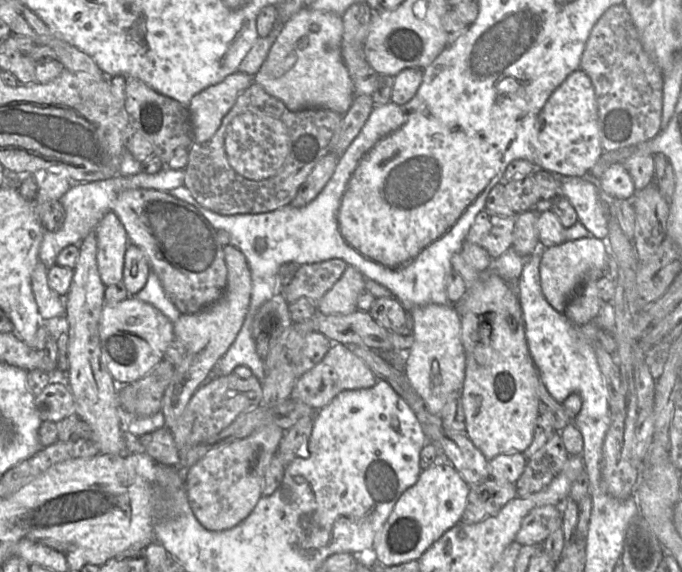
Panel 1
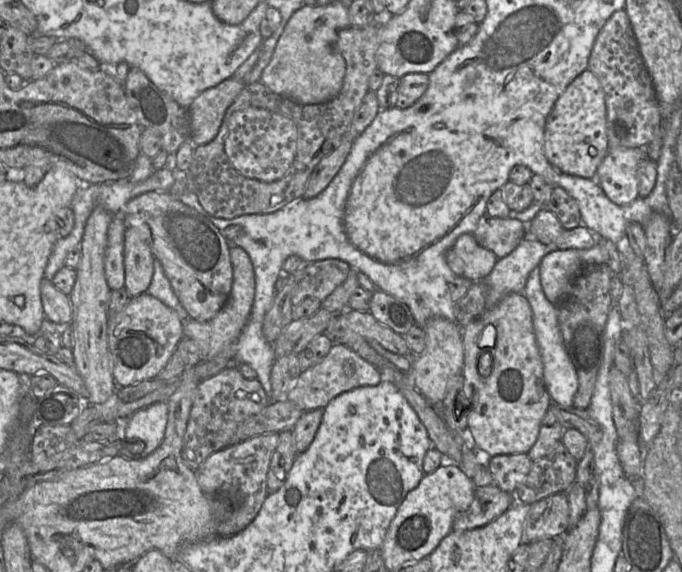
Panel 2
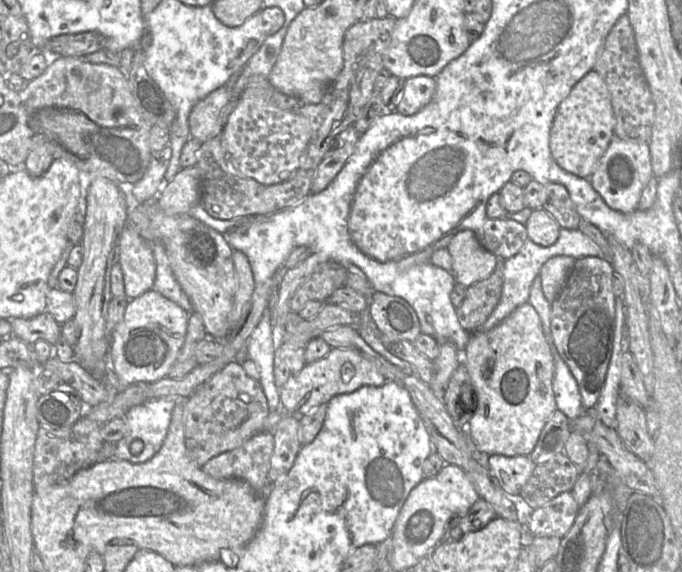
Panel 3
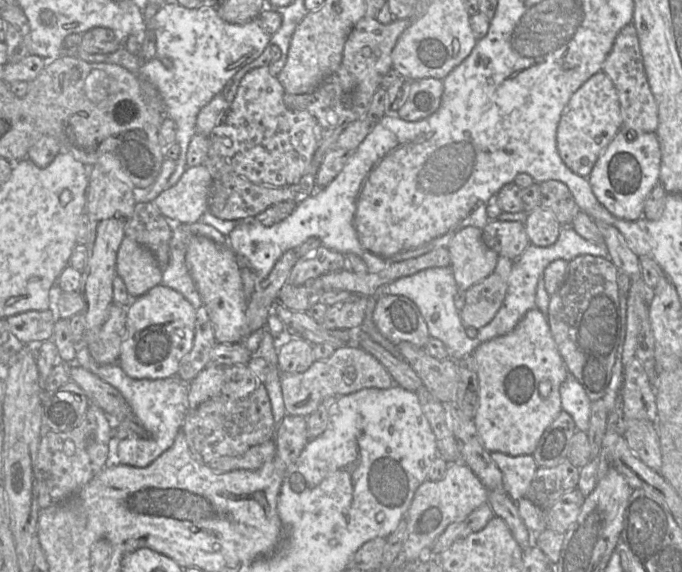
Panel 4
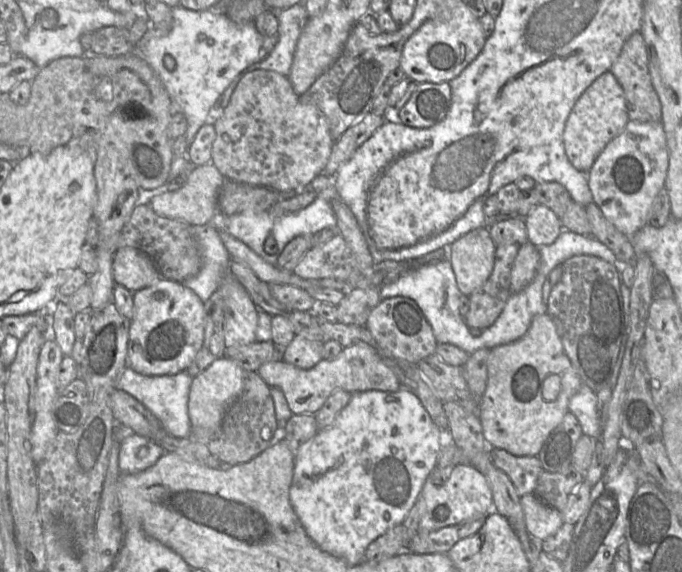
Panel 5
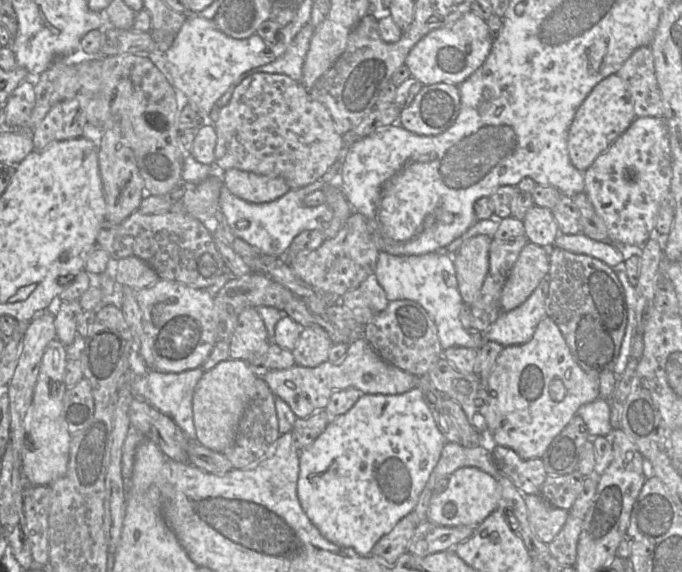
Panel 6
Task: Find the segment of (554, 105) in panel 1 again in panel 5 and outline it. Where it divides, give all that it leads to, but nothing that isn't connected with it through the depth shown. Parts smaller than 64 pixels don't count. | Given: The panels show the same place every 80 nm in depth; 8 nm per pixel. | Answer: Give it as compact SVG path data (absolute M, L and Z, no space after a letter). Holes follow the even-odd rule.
M610 71L603 72L579 96L565 122L563 141L569 162L587 174L598 155L629 121L623 88Z

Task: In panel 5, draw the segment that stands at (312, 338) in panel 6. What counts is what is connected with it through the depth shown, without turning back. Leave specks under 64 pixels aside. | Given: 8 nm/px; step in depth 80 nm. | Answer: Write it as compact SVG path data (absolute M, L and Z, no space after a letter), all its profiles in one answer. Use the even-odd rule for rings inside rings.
M294 336L290 344L281 349L281 359L300 369L310 369L323 359L323 343L325 341L308 340Z

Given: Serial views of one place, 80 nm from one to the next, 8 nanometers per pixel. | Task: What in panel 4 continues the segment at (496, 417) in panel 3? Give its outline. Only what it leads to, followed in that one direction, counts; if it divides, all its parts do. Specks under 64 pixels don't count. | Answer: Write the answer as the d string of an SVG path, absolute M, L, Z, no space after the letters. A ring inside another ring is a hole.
M533 308L524 315L524 317L519 321L519 323L511 332L482 343L474 350L472 355L474 356L478 367L477 373L479 383L478 409L473 420L484 448L490 453L501 452L509 456L532 455L546 428L555 420L555 418L562 411L559 391L561 384L564 382L568 375L568 370L553 339L551 329L548 323L548 318L538 308ZM545 379L549 380L551 383L551 392L548 396L543 397L539 393L539 384Z

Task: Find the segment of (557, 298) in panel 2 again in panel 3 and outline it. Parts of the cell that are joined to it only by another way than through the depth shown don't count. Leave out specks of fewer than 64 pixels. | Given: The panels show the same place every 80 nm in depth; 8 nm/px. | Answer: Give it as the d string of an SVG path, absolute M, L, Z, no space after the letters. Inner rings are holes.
M555 256L542 266L539 276L544 296L550 304L558 297L575 261L570 256Z

